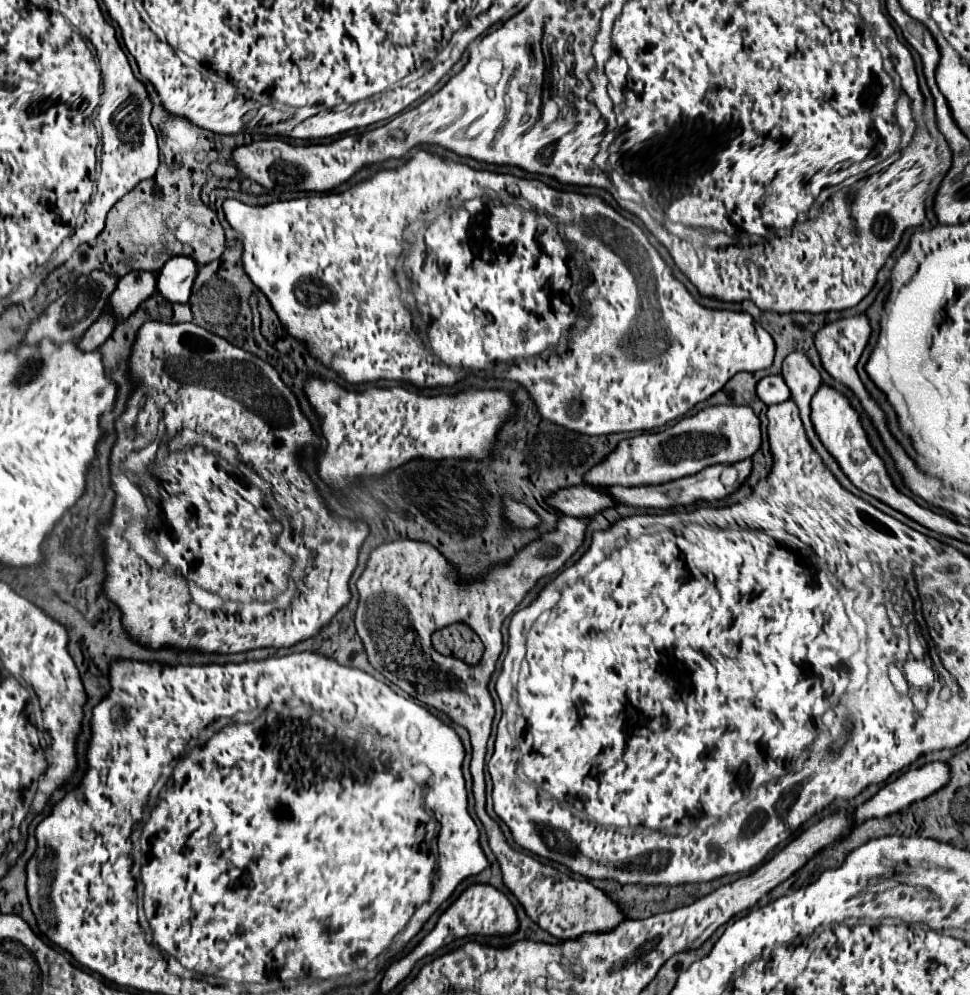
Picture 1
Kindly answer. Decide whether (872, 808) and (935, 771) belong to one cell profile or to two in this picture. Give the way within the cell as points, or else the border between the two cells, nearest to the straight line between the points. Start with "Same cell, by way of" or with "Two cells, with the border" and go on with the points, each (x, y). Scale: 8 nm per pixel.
Same cell, by way of (877, 808)

